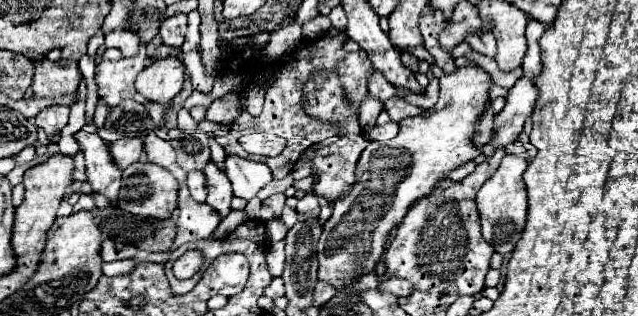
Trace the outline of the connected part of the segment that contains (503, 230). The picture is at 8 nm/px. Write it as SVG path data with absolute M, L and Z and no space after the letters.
M505 155L499 169L481 185L479 193L477 193L477 209L479 209L479 217L481 217L481 233L485 237L487 243L493 245L493 249L501 255L509 255L523 229L525 229L525 221L527 221L527 189L523 183L523 171L527 169L527 161L521 157L513 157L513 155Z

